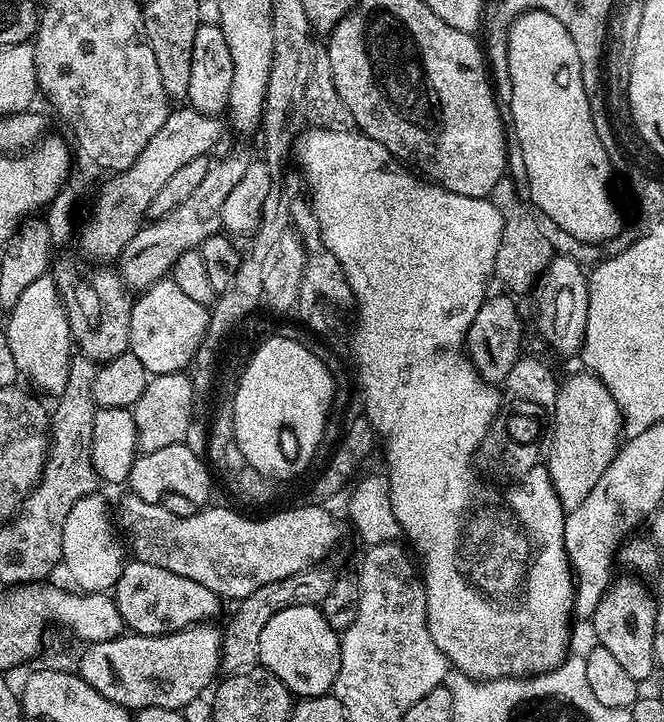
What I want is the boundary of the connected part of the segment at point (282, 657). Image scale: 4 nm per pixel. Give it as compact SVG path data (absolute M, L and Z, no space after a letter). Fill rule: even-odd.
M295 604L286 610L278 610L266 626L262 626L262 638L258 642L260 647L259 663L268 668L297 697L326 696L332 692L334 682L338 678L340 669L340 636L326 622L326 618L320 613L319 607L315 604Z

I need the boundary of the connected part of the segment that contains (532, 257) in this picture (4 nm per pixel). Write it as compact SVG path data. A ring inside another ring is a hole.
M511 178L499 180L490 199L492 205L502 214L502 242L498 242L495 279L501 280L509 288L505 289L517 297L524 296L527 292L529 295L540 283L541 274L547 270L552 261L554 253L549 240L541 235L540 228L537 228L535 211L526 203L521 189Z

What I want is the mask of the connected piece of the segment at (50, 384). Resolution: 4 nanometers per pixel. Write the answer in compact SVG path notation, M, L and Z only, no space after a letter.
M46 274L38 278L33 285L26 286L17 302L9 309L7 316L9 318L4 325L4 331L20 376L30 380L36 387L46 390L51 397L60 396L66 388L74 345L68 315L57 289L56 280L50 274Z

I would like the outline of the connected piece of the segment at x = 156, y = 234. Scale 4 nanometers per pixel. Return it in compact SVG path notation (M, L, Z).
M244 148L222 157L221 160L213 159L206 170L206 179L186 197L182 206L170 210L170 214L155 222L145 223L138 230L138 234L134 234L130 242L126 242L118 257L118 271L124 287L136 294L143 292L145 288L154 287L159 280L165 279L171 273L174 262L178 262L182 254L197 251L207 236L221 231L222 202L226 202L230 190L234 190L242 174L246 174L246 170L253 163L254 156Z

